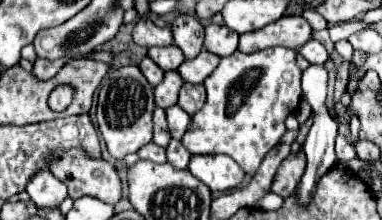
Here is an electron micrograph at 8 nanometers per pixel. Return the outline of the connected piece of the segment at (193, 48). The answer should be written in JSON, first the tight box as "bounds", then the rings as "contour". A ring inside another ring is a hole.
{"bounds":[172,16,204,58],"contour":[[[178,16],[172,24],[174,44],[184,52],[184,58],[196,58],[204,46],[204,26],[196,16]]]}

